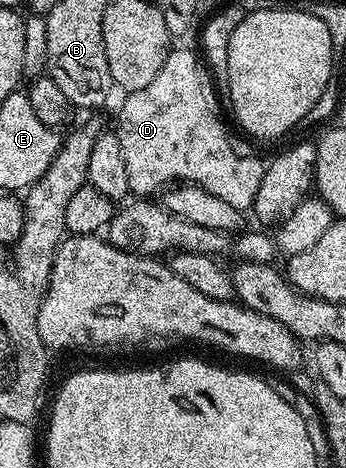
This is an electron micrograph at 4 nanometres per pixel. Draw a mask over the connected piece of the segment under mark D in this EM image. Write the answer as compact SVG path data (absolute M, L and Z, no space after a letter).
M173 48L153 81L142 87L142 91L123 98L114 132L122 143L130 190L136 195L152 195L155 189L160 191L173 183L191 183L201 185L233 207L251 210L258 187L262 187L265 162L243 157L232 146L220 118L214 78L201 58L193 53Z

